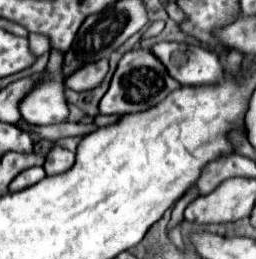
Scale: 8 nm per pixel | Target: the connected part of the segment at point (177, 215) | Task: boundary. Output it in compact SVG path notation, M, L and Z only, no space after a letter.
M194 186L192 189L188 190L184 196L176 202L172 209L171 219L167 226L167 231L169 232L176 224L183 220L183 213L188 204L194 200L194 198L199 196L198 189Z

